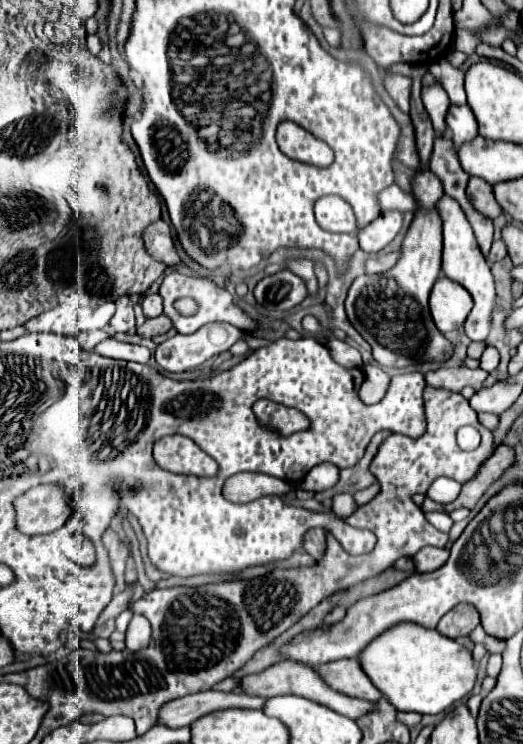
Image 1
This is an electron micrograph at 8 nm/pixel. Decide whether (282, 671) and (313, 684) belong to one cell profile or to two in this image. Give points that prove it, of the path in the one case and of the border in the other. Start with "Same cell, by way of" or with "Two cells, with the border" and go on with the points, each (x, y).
Same cell, by way of (283, 671)

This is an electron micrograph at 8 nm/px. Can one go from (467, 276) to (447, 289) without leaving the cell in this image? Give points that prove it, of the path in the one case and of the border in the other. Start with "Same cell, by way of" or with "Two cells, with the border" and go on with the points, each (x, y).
Two cells, with the border (443, 275), (453, 280), (453, 282), (461, 284), (473, 297), (474, 306), (469, 316), (467, 316), (464, 327)

